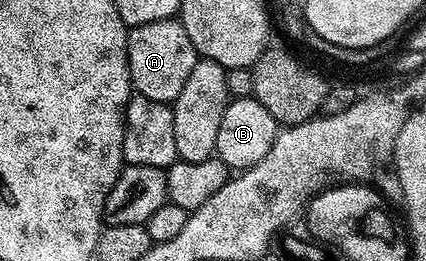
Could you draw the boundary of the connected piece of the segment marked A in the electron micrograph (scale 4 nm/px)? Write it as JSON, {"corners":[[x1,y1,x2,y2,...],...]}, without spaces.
{"corners":[[171,18,160,22,135,24,127,31,126,45,133,91,144,98,152,98,152,102,173,105,180,89,184,87,184,81,188,79,188,74,192,74,192,66,196,66,200,59,181,19]]}

